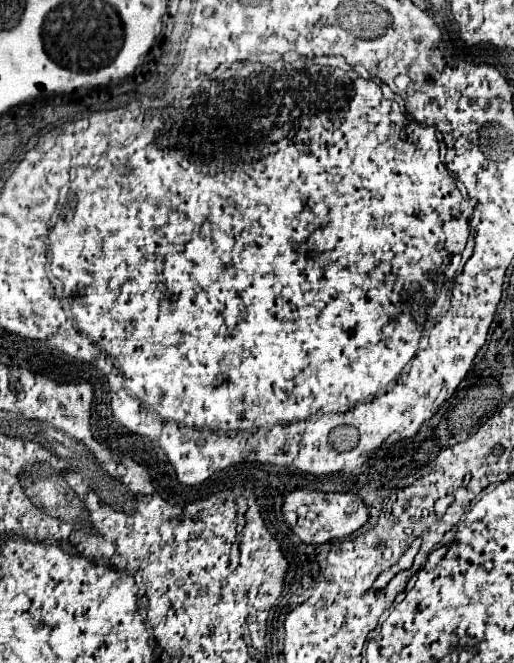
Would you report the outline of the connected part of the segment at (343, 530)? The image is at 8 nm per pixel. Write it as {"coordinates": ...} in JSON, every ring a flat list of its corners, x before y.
{"coordinates":[[291,491,281,507,289,529,303,543,325,543,329,539,347,537,367,523,367,507,355,493,323,493,323,491]]}

